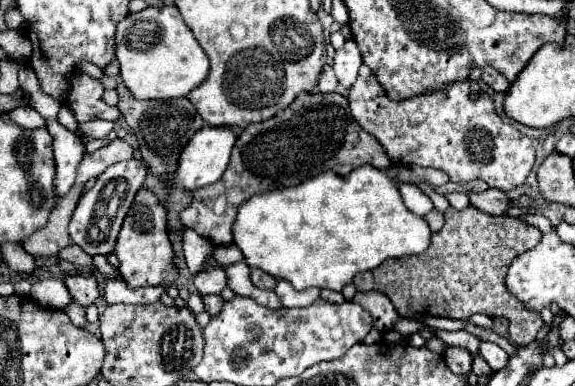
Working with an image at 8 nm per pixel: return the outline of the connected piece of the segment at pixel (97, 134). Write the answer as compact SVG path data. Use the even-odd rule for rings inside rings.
M89 121L89 123L83 123L81 129L79 129L79 137L83 143L91 141L91 139L105 139L107 133L113 131L113 123L111 121Z

